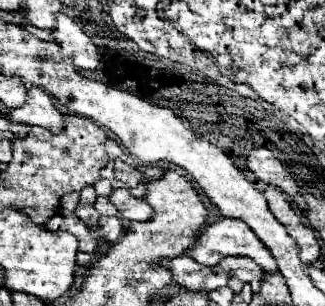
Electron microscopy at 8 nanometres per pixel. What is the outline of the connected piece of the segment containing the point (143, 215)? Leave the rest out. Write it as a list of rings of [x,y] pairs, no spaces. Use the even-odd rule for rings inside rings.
[[[117,188],[109,194],[109,202],[119,210],[121,218],[125,220],[137,220],[137,222],[145,222],[153,216],[153,208],[143,200],[143,198],[135,198],[127,192],[127,188]]]

